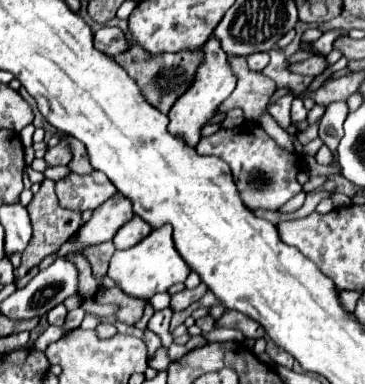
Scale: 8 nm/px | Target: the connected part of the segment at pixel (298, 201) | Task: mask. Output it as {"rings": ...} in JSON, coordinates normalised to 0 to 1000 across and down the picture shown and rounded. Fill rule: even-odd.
{"rings":[[[816,503],[816,508],[800,513],[784,534],[773,534],[762,549],[767,549],[767,555],[805,555],[805,549],[816,549],[816,544],[827,539],[827,529],[833,529],[833,513],[838,513],[838,503]]]}

